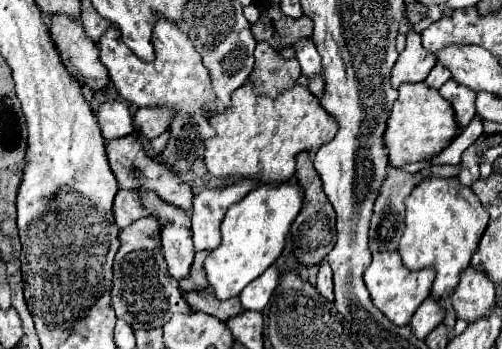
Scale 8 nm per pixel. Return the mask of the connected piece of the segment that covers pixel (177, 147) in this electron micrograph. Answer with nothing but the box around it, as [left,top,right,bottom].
[99,16,215,174]

